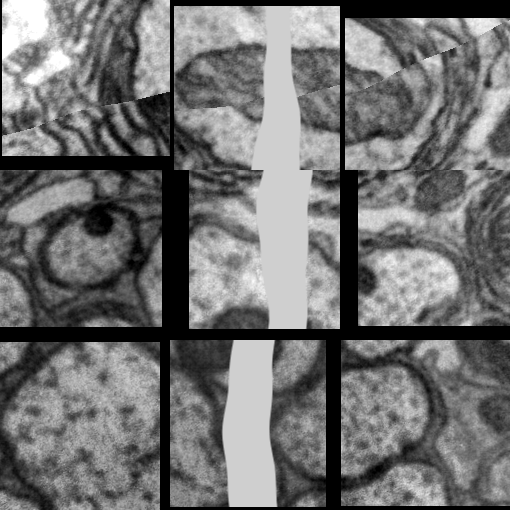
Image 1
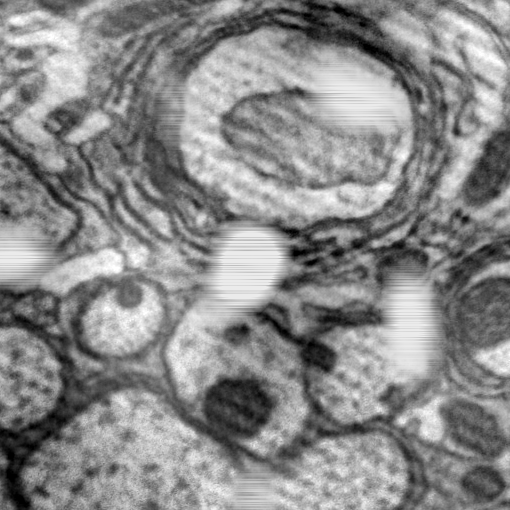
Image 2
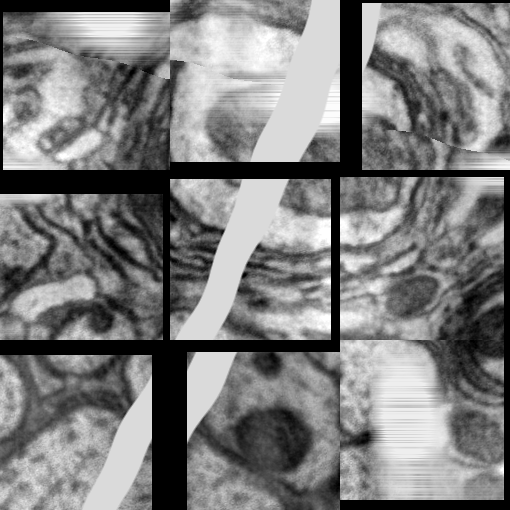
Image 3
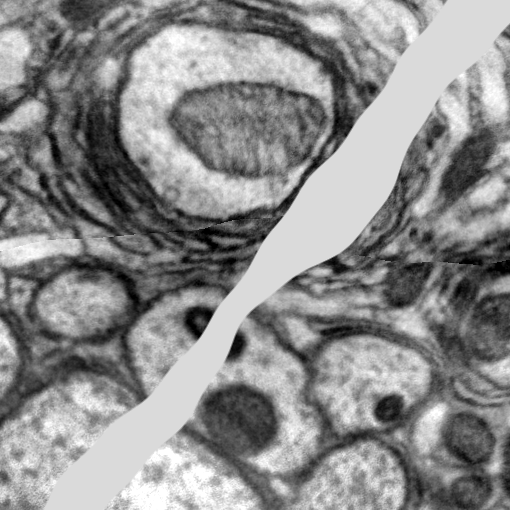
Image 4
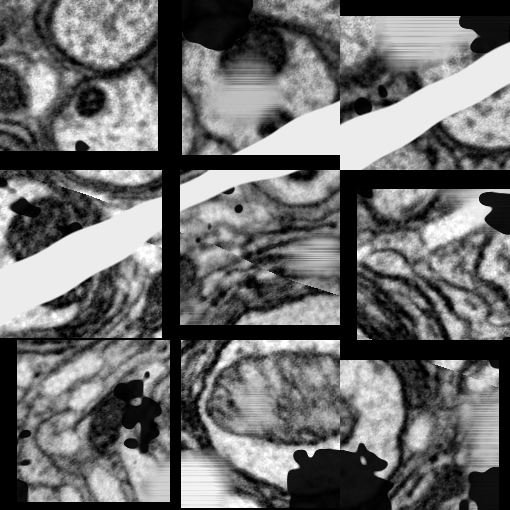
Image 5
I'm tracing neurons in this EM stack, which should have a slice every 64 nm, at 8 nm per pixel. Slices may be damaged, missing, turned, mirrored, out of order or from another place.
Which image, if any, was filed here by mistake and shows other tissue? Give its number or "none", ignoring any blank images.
none

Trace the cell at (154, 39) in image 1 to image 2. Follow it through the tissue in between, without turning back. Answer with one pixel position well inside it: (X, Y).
(273, 60)

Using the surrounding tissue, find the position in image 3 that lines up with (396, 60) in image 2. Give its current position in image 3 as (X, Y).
(396, 69)

